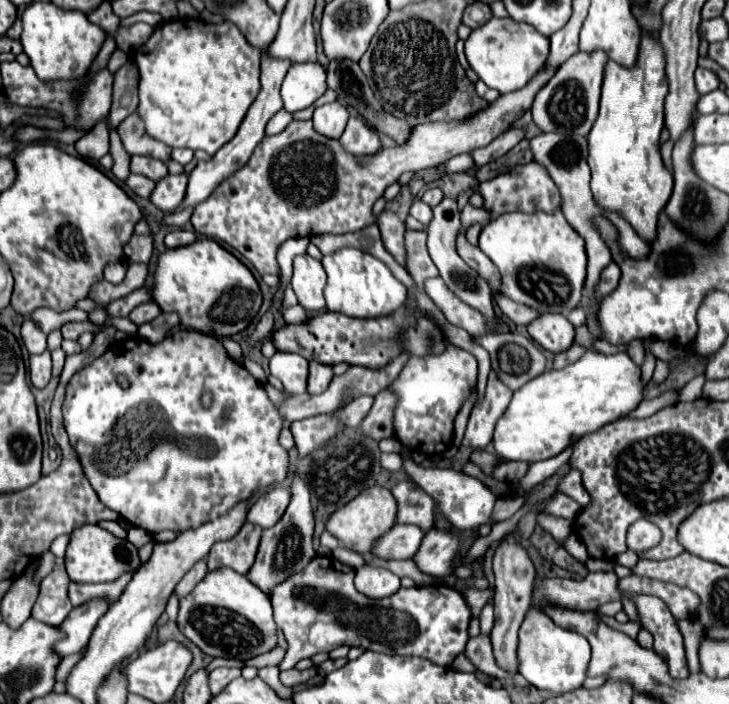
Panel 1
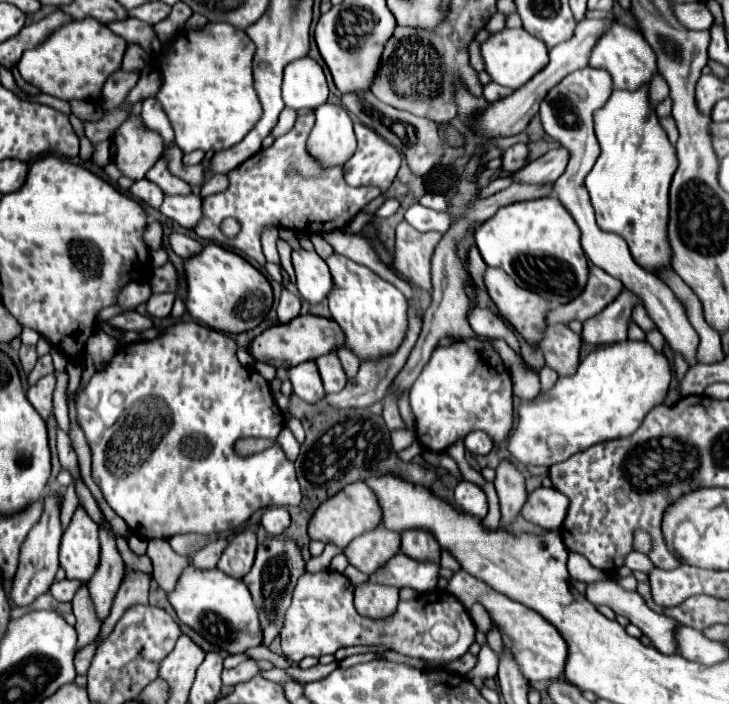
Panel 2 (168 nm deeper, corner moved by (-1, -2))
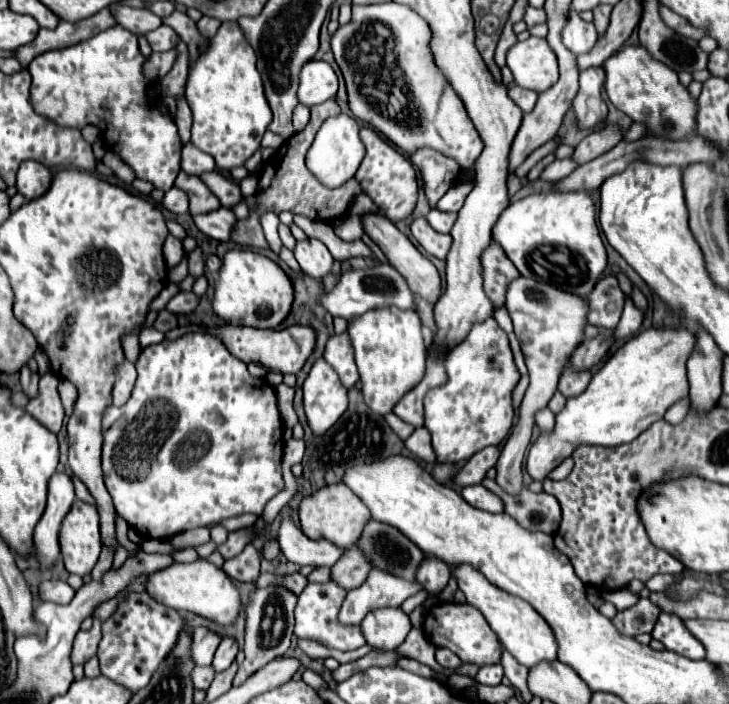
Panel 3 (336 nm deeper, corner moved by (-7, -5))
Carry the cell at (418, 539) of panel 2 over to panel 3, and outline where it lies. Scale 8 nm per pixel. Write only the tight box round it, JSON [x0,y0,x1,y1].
[416,555,450,595]

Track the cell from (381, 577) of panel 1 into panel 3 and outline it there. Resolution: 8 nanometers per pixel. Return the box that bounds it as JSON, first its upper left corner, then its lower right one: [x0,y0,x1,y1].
[360,607,412,651]

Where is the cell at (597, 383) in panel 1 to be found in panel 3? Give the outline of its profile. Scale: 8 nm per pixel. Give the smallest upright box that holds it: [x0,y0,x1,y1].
[526,327,696,481]

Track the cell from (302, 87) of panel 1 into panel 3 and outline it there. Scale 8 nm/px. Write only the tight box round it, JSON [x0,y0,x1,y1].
[298,61,338,107]

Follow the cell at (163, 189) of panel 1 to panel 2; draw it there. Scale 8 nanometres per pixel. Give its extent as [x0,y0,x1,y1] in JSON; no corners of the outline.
[160,194,202,228]

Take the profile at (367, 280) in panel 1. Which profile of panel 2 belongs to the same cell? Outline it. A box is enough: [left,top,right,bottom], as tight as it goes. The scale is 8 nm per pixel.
[326,254,408,360]

